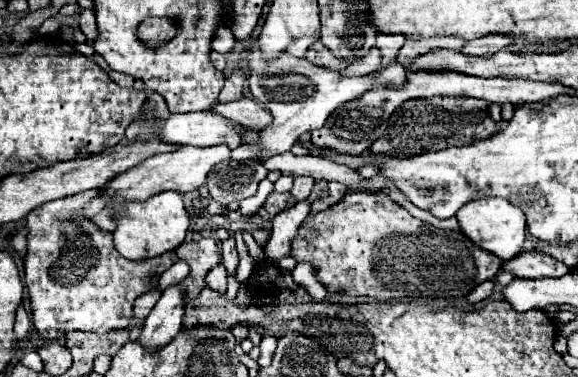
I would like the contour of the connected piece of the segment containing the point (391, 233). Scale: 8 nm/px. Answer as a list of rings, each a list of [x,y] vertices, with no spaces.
[[[350,191],[326,211],[306,217],[292,241],[292,255],[296,261],[308,261],[316,269],[316,277],[328,291],[346,291],[348,295],[376,297],[380,303],[396,297],[464,297],[482,281],[492,279],[502,269],[502,259],[480,249],[466,249],[454,241],[454,231],[436,229],[416,217],[404,207],[396,205],[384,193]]]

